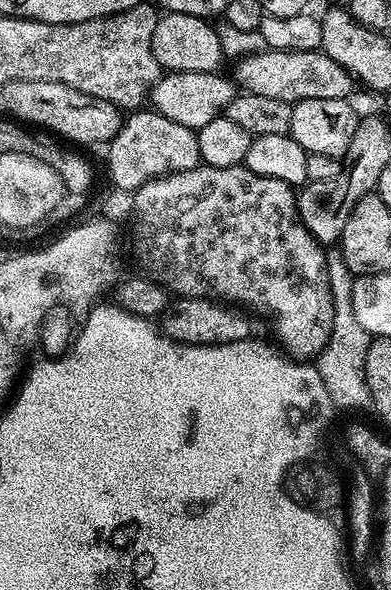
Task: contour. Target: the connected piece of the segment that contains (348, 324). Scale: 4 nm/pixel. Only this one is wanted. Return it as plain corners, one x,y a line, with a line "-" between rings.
330,246
325,252
326,271
331,287
331,296
334,301
333,329
326,349
316,356
315,366
318,369
325,391
334,408
361,409
368,408
371,404
371,394
364,380
364,361
371,344
372,336
363,329
353,314
352,291
355,276
345,263
342,246

